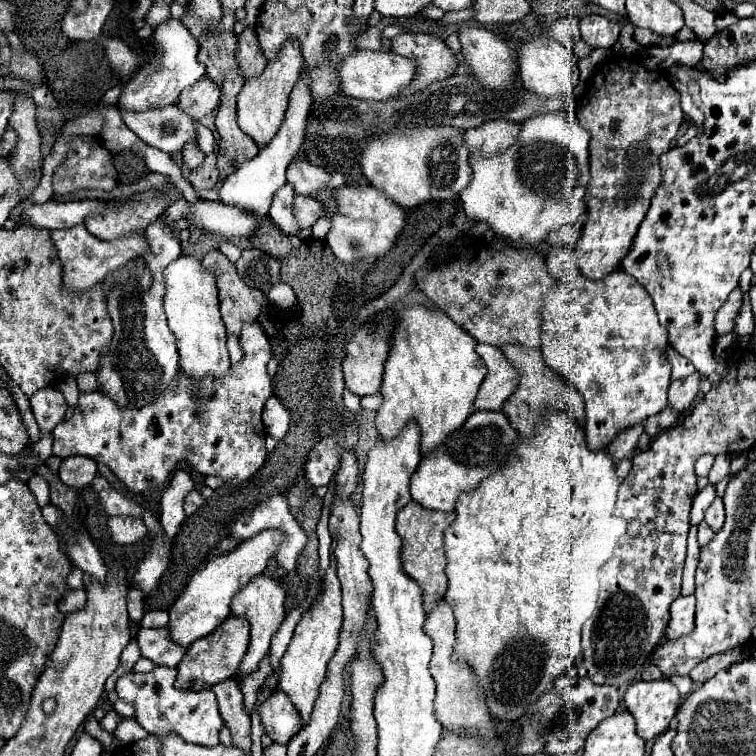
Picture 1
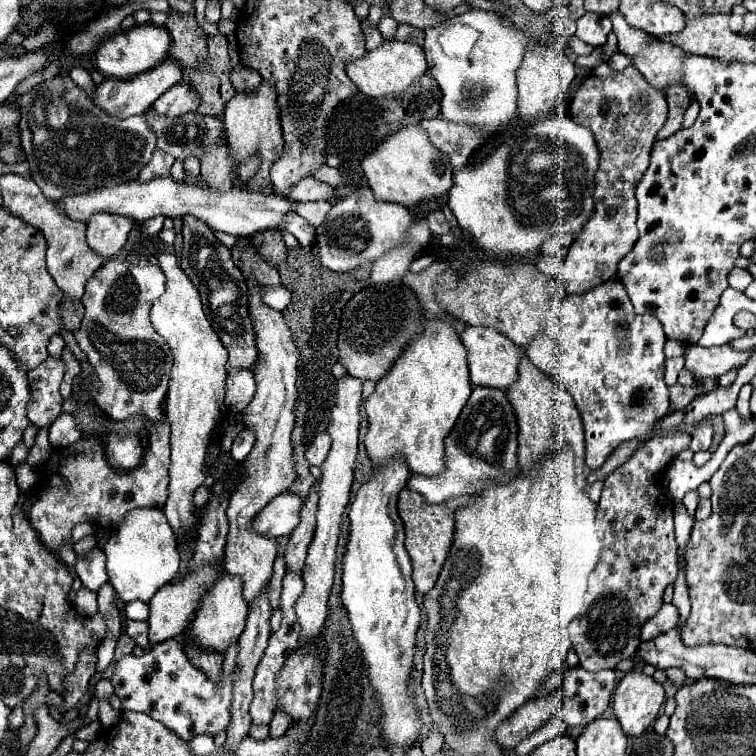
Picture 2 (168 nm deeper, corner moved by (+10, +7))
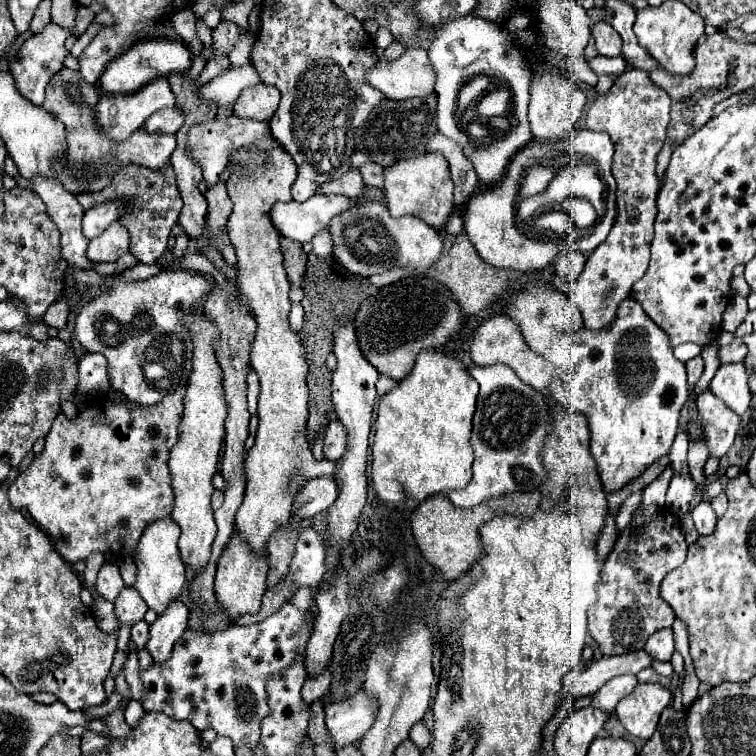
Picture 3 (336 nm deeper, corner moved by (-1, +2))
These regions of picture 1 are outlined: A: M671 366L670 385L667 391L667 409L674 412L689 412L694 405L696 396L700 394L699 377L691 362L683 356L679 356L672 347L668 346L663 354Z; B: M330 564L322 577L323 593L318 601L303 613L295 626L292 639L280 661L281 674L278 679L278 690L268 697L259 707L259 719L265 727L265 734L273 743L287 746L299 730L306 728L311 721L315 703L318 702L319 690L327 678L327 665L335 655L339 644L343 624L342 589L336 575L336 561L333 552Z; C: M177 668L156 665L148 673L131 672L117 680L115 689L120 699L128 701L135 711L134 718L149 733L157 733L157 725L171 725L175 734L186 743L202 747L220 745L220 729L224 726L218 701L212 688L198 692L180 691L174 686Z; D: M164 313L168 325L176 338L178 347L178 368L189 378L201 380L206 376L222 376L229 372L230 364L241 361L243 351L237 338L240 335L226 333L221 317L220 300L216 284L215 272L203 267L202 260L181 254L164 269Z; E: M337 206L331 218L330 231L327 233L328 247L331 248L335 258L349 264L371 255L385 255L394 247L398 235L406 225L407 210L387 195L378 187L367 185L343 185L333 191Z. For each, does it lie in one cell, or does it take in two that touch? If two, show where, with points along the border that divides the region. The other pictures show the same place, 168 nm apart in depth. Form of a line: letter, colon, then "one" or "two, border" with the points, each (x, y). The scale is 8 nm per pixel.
A: two, border (695, 371), (682, 379), (670, 382)
B: two, border (278, 690), (290, 700), (291, 705), (301, 719), (302, 727)
C: one
D: two, border (228, 334), (225, 337), (225, 346), (230, 363)
E: one

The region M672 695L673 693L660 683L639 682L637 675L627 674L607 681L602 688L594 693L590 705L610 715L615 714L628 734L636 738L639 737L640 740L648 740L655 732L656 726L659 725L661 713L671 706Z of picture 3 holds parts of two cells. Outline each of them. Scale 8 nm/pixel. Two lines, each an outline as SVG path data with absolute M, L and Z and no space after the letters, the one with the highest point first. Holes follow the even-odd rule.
M627 674L614 677L594 693L590 705L610 715L615 714L616 706L634 691L637 683L639 683L637 675Z
M639 682L634 691L616 706L615 715L628 734L648 740L659 725L661 713L671 706L672 695L660 683Z

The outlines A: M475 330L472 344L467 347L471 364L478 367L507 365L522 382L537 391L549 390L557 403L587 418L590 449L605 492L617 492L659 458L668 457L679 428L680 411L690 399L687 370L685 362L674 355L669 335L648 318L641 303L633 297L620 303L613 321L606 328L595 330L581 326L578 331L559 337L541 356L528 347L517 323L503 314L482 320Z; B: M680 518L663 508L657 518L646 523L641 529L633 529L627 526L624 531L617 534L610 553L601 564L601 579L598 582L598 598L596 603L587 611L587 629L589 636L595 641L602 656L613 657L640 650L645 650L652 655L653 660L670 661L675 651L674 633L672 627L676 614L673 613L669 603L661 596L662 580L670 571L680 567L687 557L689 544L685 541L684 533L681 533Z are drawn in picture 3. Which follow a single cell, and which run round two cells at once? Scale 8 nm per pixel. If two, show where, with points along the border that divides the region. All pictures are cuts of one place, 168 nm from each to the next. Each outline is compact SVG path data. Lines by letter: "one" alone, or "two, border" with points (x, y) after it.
A: two, border (541, 356), (554, 367), (554, 376), (546, 387), (547, 389)
B: two, border (669, 628), (665, 627), (656, 630), (645, 641), (644, 649)

